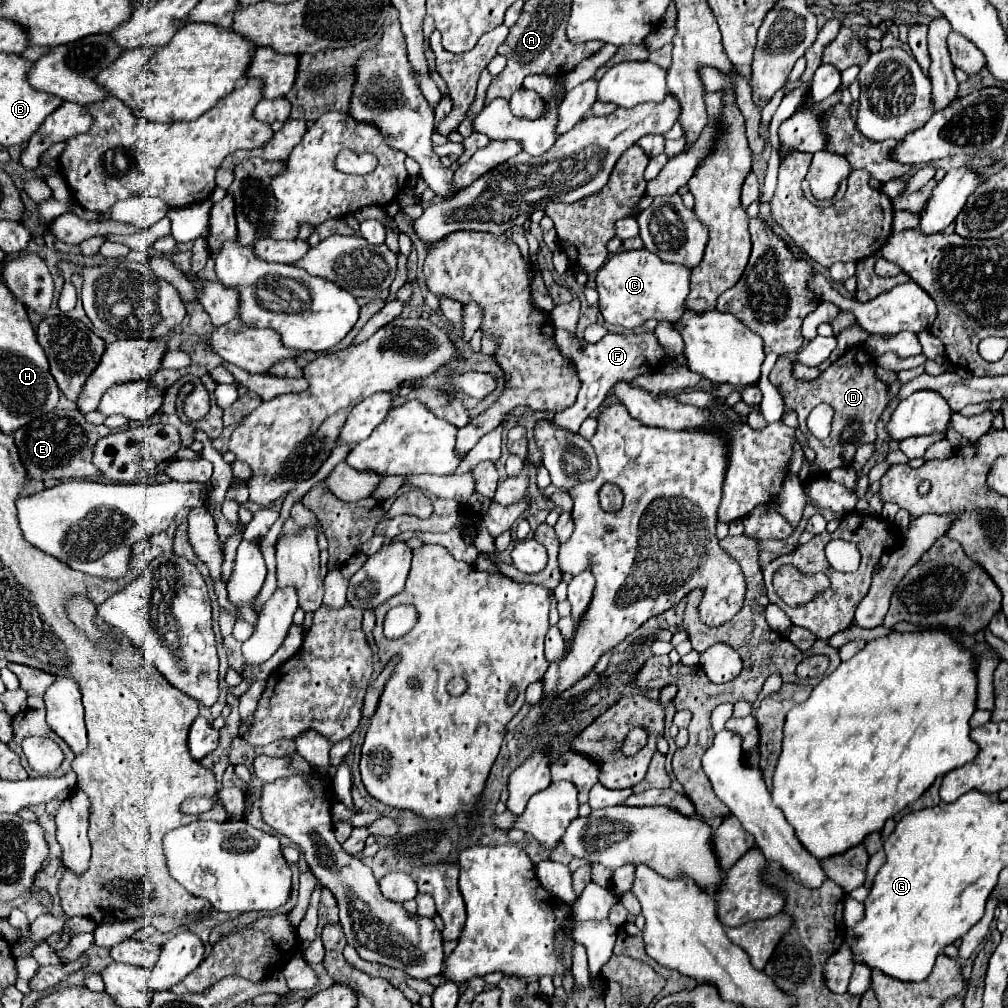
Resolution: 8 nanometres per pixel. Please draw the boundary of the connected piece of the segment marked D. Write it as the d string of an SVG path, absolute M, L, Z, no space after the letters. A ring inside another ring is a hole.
M853 346L813 382L797 380L793 376L791 366L793 362L789 356L779 356L777 364L769 372L769 382L779 390L781 396L785 396L787 408L795 410L797 416L807 416L819 402L827 402L835 412L833 430L829 438L817 440L813 434L803 432L807 436L809 446L817 452L815 460L821 466L821 474L829 474L837 466L851 464L853 454L859 448L859 438L861 438L861 446L875 442L875 424L889 402L889 386L875 376L875 368L877 368L875 358L863 346Z

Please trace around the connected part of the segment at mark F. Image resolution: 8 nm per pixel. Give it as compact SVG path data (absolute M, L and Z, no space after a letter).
M557 328L553 338L555 338L555 346L559 348L561 356L567 358L575 366L577 376L583 384L581 390L579 390L577 402L571 408L563 410L561 414L553 416L553 424L557 428L565 430L565 432L571 432L571 434L579 432L579 426L583 424L583 420L589 418L603 404L605 396L611 392L611 388L617 382L631 382L635 376L643 374L645 368L647 370L657 368L659 360L665 358L665 352L663 352L663 348L657 342L653 332L641 332L641 334L613 334L613 332L607 332L601 342L587 344L579 336Z

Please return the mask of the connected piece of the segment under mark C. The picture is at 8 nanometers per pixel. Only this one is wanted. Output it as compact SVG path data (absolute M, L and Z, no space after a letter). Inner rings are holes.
M645 248L623 250L611 256L597 274L599 312L607 324L629 330L643 328L651 318L677 322L685 312L685 298L689 296L689 274L691 270L687 266L663 262Z

